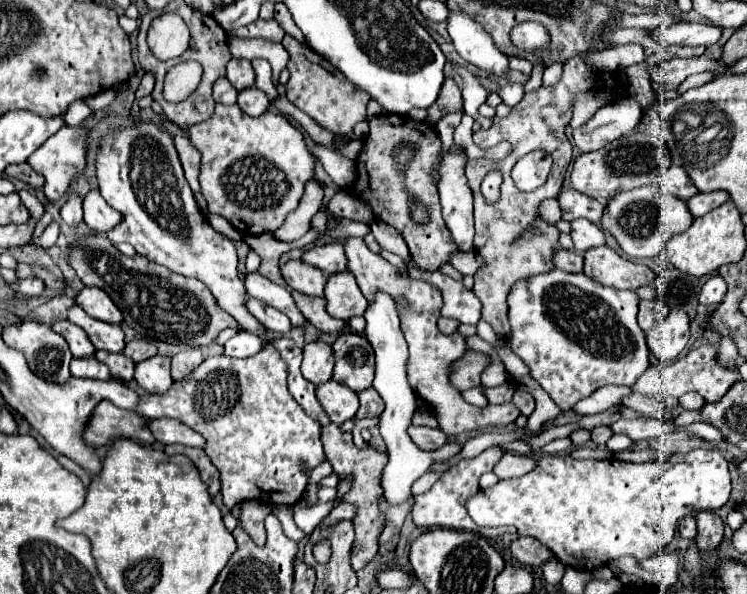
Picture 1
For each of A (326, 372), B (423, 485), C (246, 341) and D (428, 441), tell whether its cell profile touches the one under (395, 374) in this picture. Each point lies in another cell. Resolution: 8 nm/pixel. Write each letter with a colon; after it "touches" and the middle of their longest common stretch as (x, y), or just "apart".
A: apart
B: touches (416, 480)
C: apart
D: touches (418, 445)

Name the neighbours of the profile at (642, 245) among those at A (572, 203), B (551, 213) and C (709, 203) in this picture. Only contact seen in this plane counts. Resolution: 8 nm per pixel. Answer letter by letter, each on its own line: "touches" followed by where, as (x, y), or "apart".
A: touches (602, 214)
B: apart
C: touches (689, 210)

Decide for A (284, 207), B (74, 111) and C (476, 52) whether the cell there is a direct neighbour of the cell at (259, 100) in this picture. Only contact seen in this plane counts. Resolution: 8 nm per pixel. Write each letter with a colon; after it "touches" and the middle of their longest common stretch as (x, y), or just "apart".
A: touches (249, 114)
B: apart
C: apart

